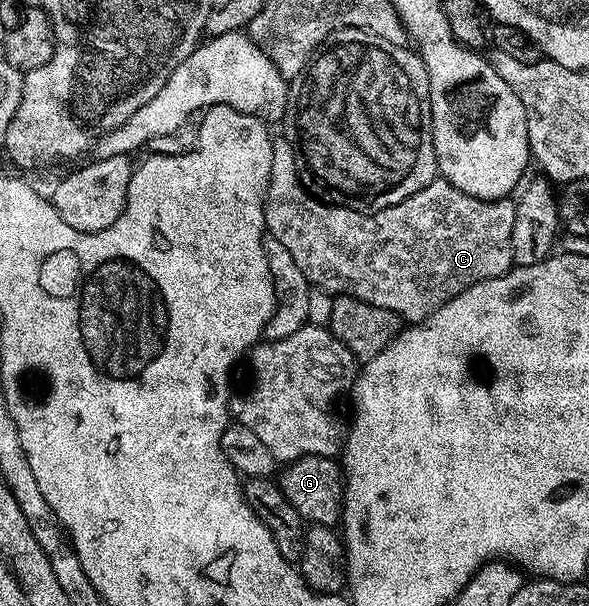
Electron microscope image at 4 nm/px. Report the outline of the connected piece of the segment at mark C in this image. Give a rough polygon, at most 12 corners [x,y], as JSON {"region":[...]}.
{"region":[[436,177],[370,213],[299,184],[270,238],[308,284],[420,323],[513,266],[515,205]]}

